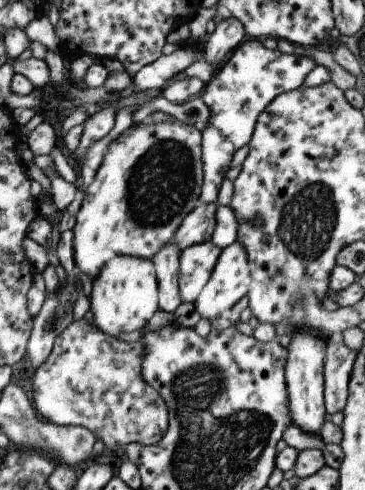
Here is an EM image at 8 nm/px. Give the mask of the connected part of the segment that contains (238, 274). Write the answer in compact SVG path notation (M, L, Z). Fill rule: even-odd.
M236 240L221 251L210 279L206 282L206 285L194 302L196 313L210 321L222 315L223 311L228 311L235 303L238 303L244 295L247 295L251 281L251 265L247 251L242 243Z

